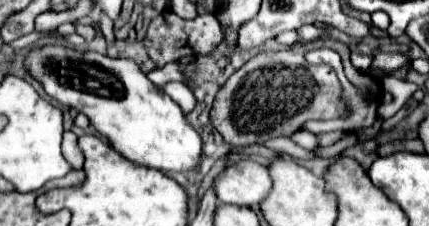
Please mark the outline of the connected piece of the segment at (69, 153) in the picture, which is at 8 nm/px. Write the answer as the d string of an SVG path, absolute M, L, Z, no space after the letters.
M65 132L63 134L63 156L65 160L71 164L71 168L83 168L83 152L77 146L77 138L73 132Z

